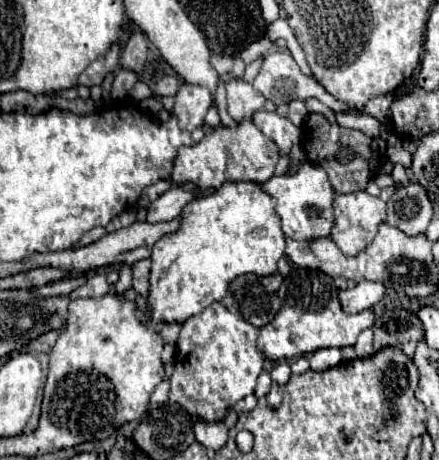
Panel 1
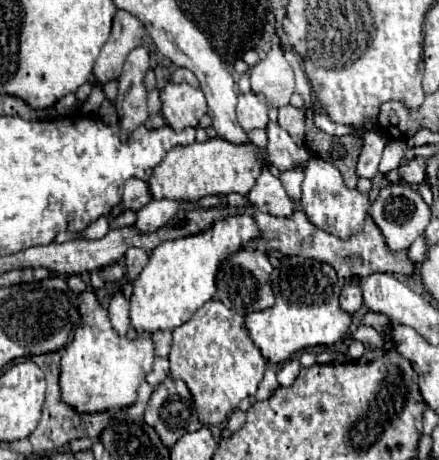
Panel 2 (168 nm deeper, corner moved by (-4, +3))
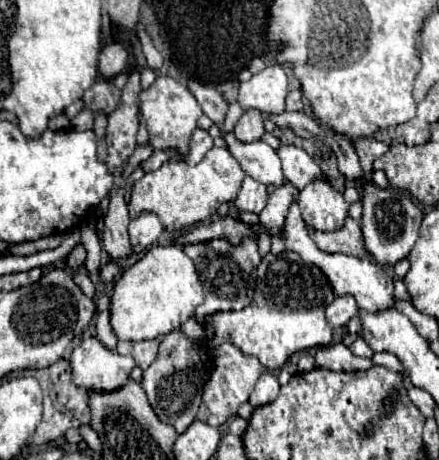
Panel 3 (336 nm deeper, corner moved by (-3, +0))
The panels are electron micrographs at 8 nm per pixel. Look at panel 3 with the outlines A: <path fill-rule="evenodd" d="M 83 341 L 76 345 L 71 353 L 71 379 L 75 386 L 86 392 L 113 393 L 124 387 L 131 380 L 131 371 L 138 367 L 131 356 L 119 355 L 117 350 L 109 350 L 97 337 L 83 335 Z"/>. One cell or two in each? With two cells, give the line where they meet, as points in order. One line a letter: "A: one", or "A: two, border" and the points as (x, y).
A: one

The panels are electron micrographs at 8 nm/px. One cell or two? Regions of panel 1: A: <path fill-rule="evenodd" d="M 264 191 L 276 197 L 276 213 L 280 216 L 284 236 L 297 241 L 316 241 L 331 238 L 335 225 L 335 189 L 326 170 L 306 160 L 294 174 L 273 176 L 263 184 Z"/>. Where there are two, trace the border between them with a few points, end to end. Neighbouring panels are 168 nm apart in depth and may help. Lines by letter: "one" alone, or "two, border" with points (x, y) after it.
A: one

